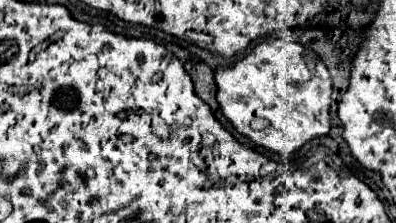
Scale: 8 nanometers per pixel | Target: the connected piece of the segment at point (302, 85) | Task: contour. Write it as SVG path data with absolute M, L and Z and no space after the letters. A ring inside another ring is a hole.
M268 37L260 41L244 59L236 61L226 69L216 69L214 73L218 93L216 99L224 117L236 127L238 133L246 135L252 143L266 147L283 159L290 159L296 149L300 149L306 141L326 135L330 131L328 109L332 103L332 79L324 63L318 63L310 69L304 57L304 45L290 39Z

